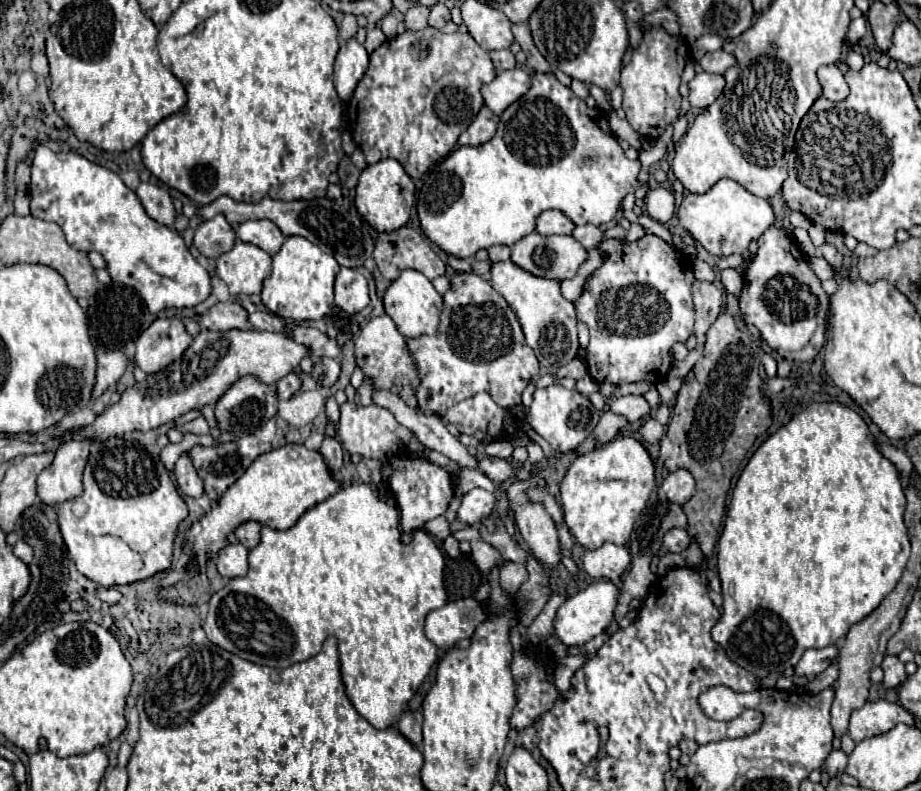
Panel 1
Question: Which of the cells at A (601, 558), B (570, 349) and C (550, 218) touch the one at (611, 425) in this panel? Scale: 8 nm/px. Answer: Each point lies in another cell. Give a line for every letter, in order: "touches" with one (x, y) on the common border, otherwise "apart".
A: apart
B: apart
C: apart

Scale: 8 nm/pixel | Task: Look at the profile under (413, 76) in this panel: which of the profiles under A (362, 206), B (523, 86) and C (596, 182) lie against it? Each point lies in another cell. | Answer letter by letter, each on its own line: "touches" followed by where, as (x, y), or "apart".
A: touches (398, 162)
B: touches (485, 84)
C: touches (440, 161)

